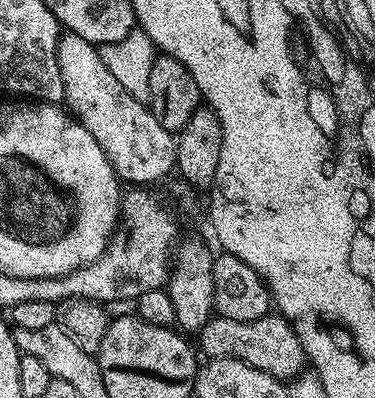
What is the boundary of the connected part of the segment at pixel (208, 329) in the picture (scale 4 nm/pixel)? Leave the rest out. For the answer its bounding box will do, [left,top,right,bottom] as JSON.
[199,312,306,380]

